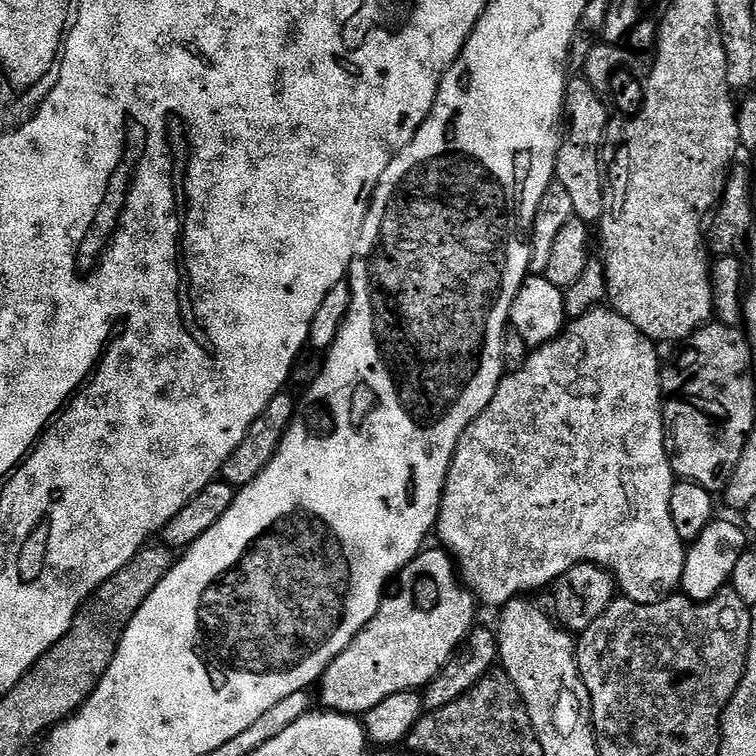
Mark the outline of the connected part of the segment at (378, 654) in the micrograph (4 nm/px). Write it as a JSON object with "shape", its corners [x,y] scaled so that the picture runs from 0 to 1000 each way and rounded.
{"shape":[[[557,729],[550,739],[529,753],[521,767],[524,779],[519,788],[509,787],[504,792],[503,806],[492,820],[435,876],[421,901],[423,926],[430,931],[430,938],[448,944],[484,944],[521,918],[560,911],[583,893],[585,886],[591,885],[606,858],[615,851],[612,847],[618,844],[619,835],[630,820],[632,802],[628,790],[606,771],[601,742],[591,730],[566,729]]]}

